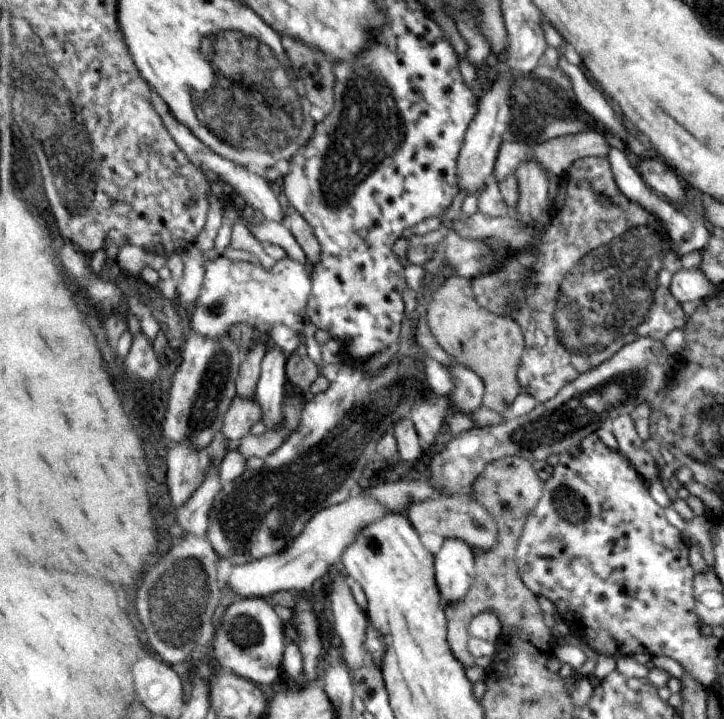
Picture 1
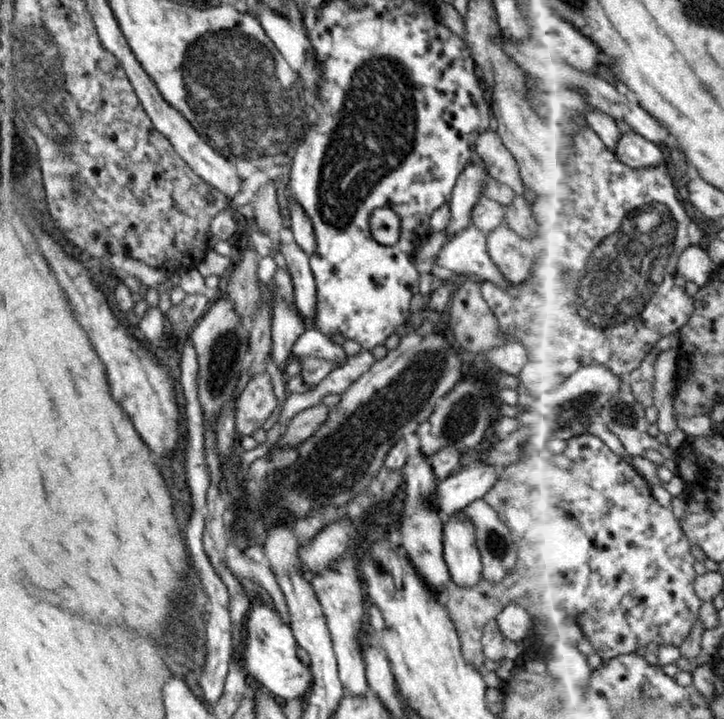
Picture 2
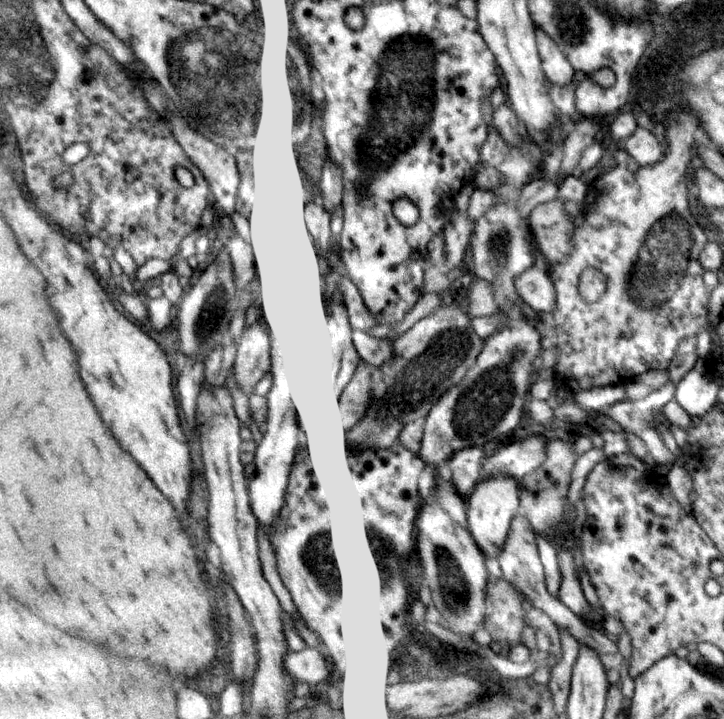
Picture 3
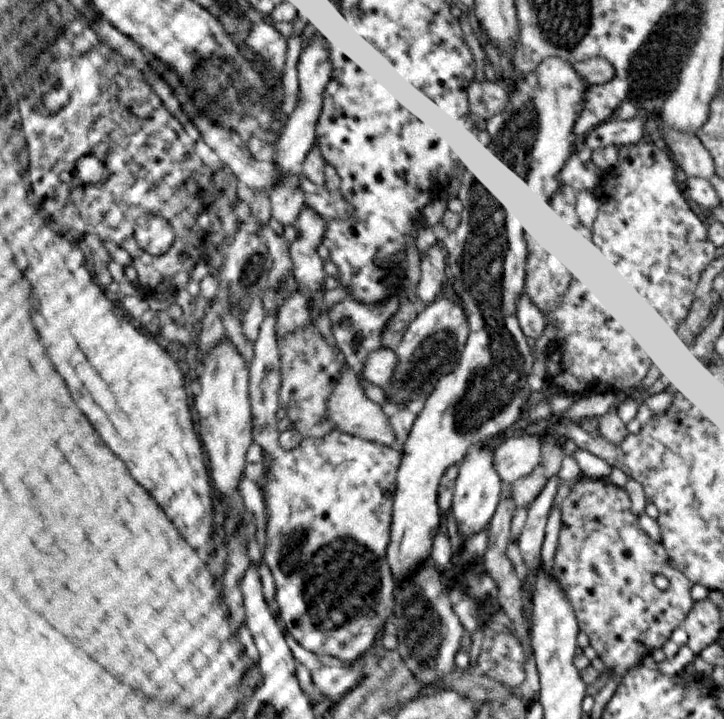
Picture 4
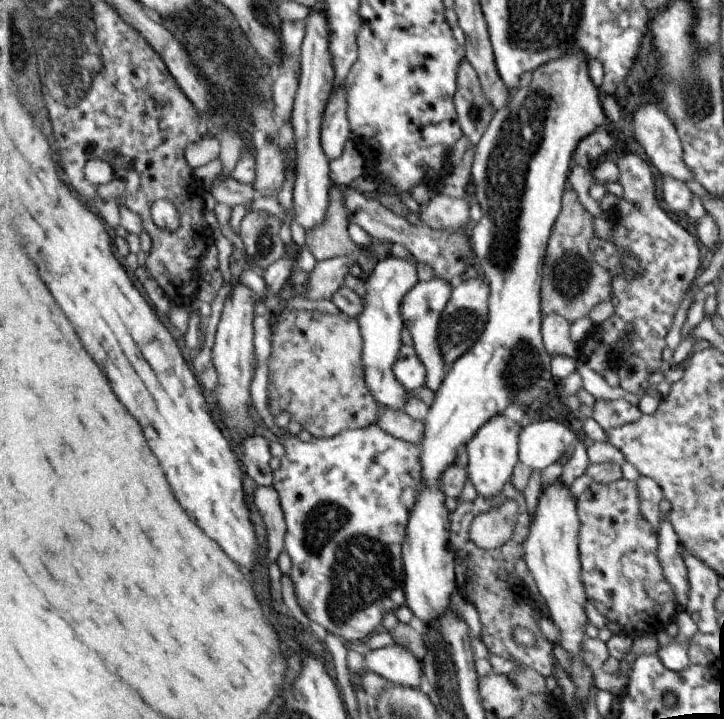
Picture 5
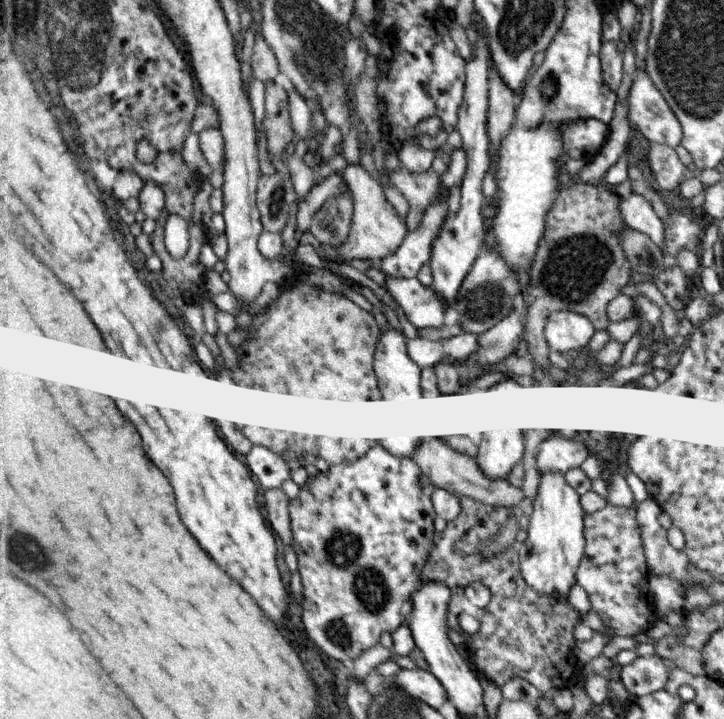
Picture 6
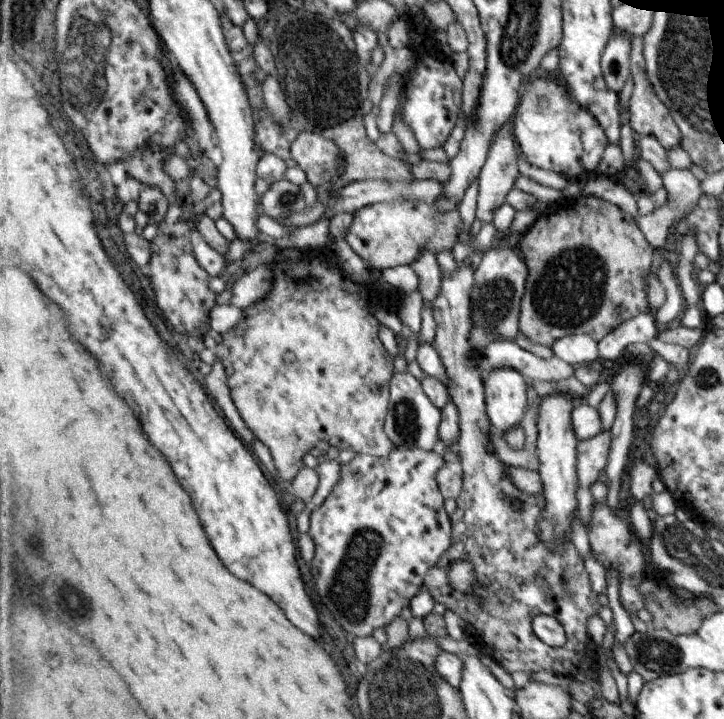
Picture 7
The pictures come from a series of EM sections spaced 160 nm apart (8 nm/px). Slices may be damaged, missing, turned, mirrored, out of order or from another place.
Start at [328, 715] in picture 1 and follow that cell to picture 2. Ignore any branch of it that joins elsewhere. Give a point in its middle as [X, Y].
[364, 717]

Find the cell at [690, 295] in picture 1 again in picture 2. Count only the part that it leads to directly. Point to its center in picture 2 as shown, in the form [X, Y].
[692, 264]

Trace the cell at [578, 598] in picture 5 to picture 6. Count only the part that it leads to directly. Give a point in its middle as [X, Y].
[554, 553]

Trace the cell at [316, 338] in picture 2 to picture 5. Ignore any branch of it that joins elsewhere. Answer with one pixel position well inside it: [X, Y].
[410, 371]

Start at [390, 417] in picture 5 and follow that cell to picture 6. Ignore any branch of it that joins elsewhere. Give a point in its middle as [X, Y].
[461, 475]

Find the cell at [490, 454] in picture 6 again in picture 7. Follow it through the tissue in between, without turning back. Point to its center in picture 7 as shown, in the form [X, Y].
[507, 390]

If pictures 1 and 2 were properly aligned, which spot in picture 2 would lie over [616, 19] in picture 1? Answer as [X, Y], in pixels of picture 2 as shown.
[615, 10]

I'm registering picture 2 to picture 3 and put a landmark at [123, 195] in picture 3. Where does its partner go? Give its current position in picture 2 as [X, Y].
[144, 202]

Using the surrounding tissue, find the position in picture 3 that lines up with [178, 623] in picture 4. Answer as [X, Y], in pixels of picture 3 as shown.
[177, 613]

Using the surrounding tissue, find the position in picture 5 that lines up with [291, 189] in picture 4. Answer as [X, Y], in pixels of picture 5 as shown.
[297, 183]

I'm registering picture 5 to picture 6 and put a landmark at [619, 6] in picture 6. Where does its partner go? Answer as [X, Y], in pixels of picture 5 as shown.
[618, 17]

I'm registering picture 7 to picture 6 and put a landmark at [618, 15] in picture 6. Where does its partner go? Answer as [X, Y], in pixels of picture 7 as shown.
[617, 26]

